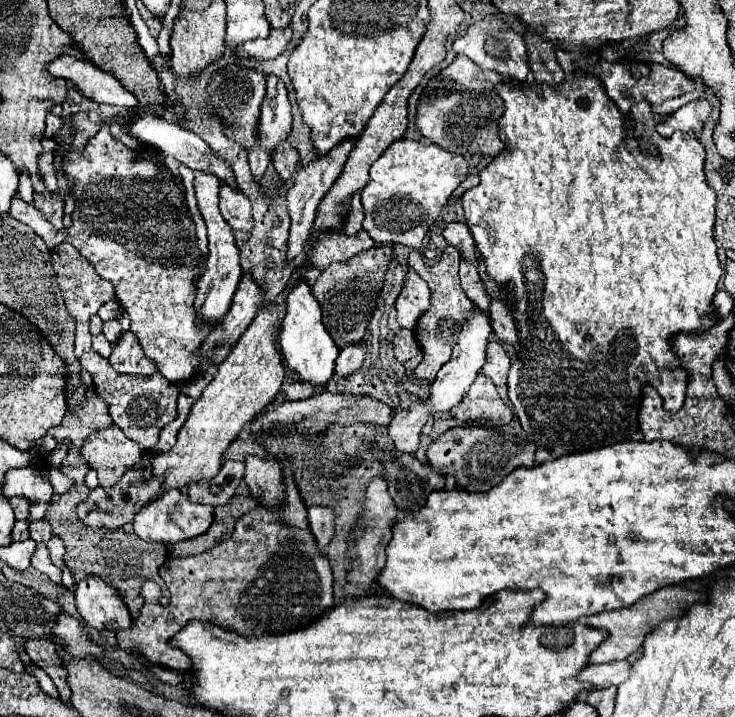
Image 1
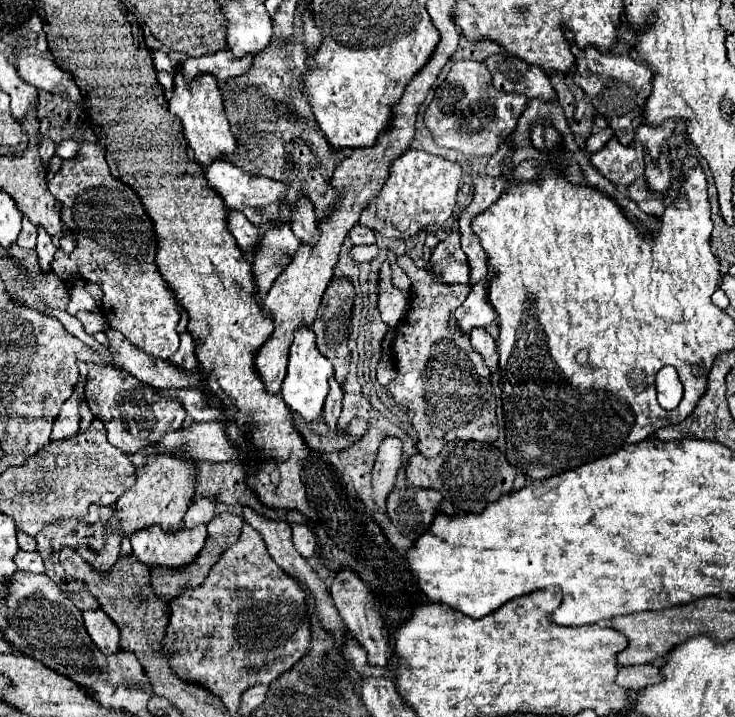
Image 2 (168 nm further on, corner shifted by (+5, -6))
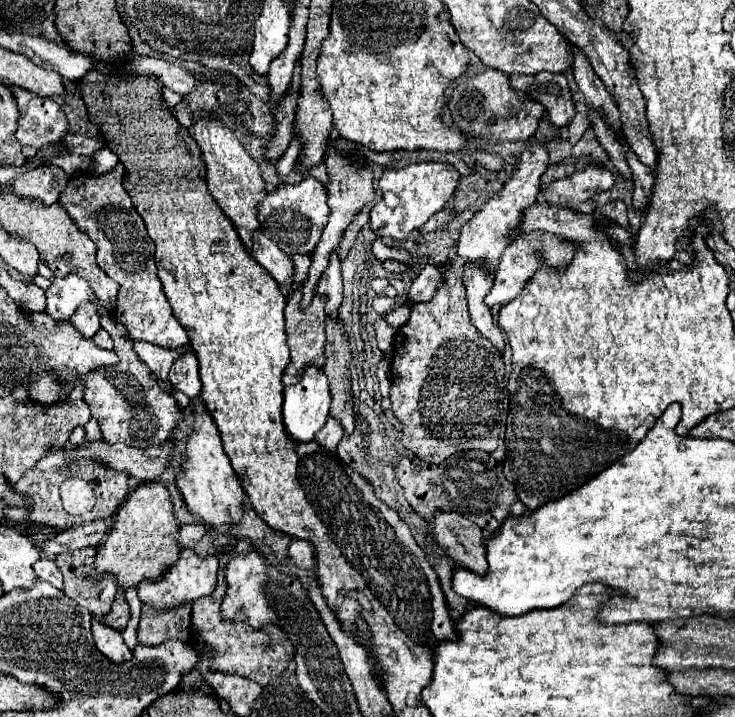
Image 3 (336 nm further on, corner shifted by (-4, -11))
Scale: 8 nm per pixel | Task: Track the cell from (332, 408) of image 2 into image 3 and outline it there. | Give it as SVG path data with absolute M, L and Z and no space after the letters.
M329 416L327 424L323 426L323 430L319 430L319 436L315 436L315 442L321 444L321 446L327 448L327 450L335 450L341 438L343 438L343 428L341 428L341 424L339 424L335 418Z

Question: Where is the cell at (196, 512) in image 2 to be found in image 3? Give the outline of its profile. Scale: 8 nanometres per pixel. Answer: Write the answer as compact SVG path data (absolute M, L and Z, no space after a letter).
M187 524L187 526L181 526L179 532L177 532L179 546L193 548L205 536L205 532L207 532L207 528L203 524Z

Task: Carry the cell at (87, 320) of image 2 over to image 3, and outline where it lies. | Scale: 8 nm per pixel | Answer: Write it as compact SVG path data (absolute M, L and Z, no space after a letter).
M83 304L83 308L79 308L71 316L71 324L75 324L75 328L77 328L77 332L81 332L81 336L91 338L101 328L99 312L95 310L95 304Z

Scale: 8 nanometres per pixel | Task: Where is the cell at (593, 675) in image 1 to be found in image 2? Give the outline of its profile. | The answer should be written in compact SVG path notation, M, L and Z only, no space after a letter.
M630 665L630 667L620 667L616 675L616 683L628 691L638 691L646 685L658 683L662 677L658 675L658 667L654 665Z

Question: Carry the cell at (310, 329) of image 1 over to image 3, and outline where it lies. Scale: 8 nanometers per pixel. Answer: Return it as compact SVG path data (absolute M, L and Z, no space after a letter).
M307 368L301 382L285 388L283 392L283 426L287 436L293 442L309 442L315 438L315 434L323 428L329 416L329 404L331 404L331 394L329 394L329 382L327 376L321 368Z

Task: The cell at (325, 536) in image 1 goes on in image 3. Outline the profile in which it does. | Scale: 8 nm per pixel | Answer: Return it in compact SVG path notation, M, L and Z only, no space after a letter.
M291 540L289 548L287 548L287 556L291 558L291 562L303 570L313 570L315 566L315 554L313 554L313 546L305 540Z

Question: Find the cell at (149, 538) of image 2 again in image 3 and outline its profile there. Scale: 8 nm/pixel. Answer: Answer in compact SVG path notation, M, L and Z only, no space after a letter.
M187 548L179 554L179 560L173 564L173 568L169 568L169 572L163 576L161 582L145 580L143 584L139 584L137 596L143 604L149 604L155 610L175 610L185 604L193 604L197 598L209 596L217 586L217 570L219 560L215 556L199 558L193 550Z

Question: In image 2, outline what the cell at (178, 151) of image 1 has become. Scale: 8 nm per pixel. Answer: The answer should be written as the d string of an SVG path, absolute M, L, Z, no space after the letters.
M214 159L208 165L202 165L202 169L204 169L204 179L222 197L222 201L228 209L242 211L248 217L248 221L254 225L262 225L262 223L280 219L278 207L280 207L280 201L286 197L286 191L288 191L286 185L282 185L278 181L262 179L262 177L252 177L222 159Z

